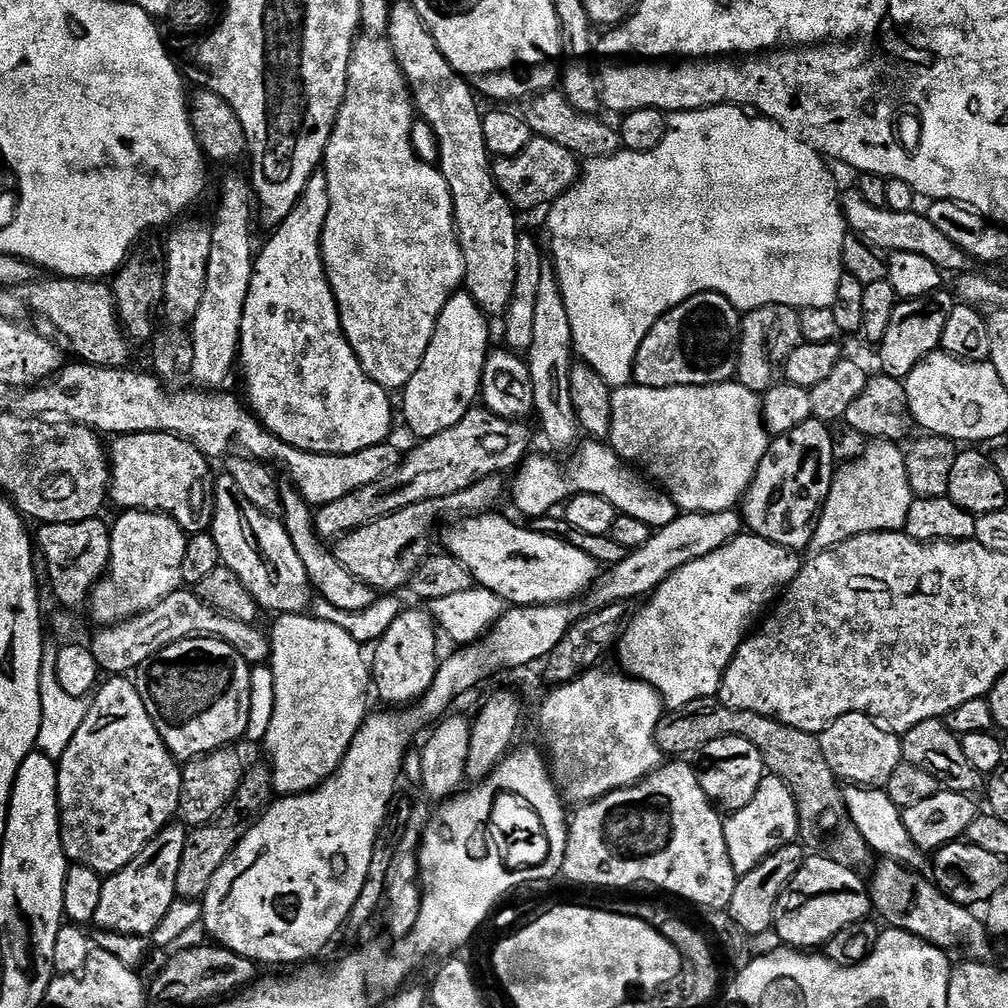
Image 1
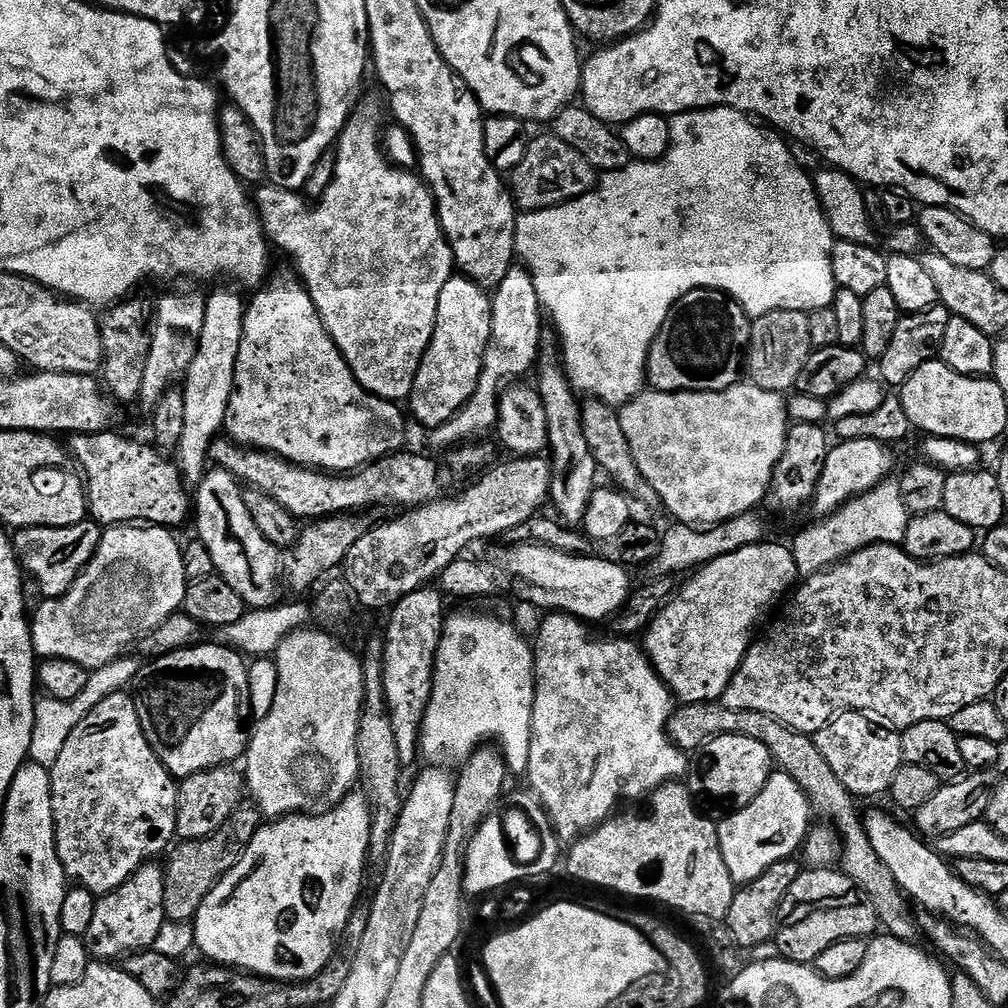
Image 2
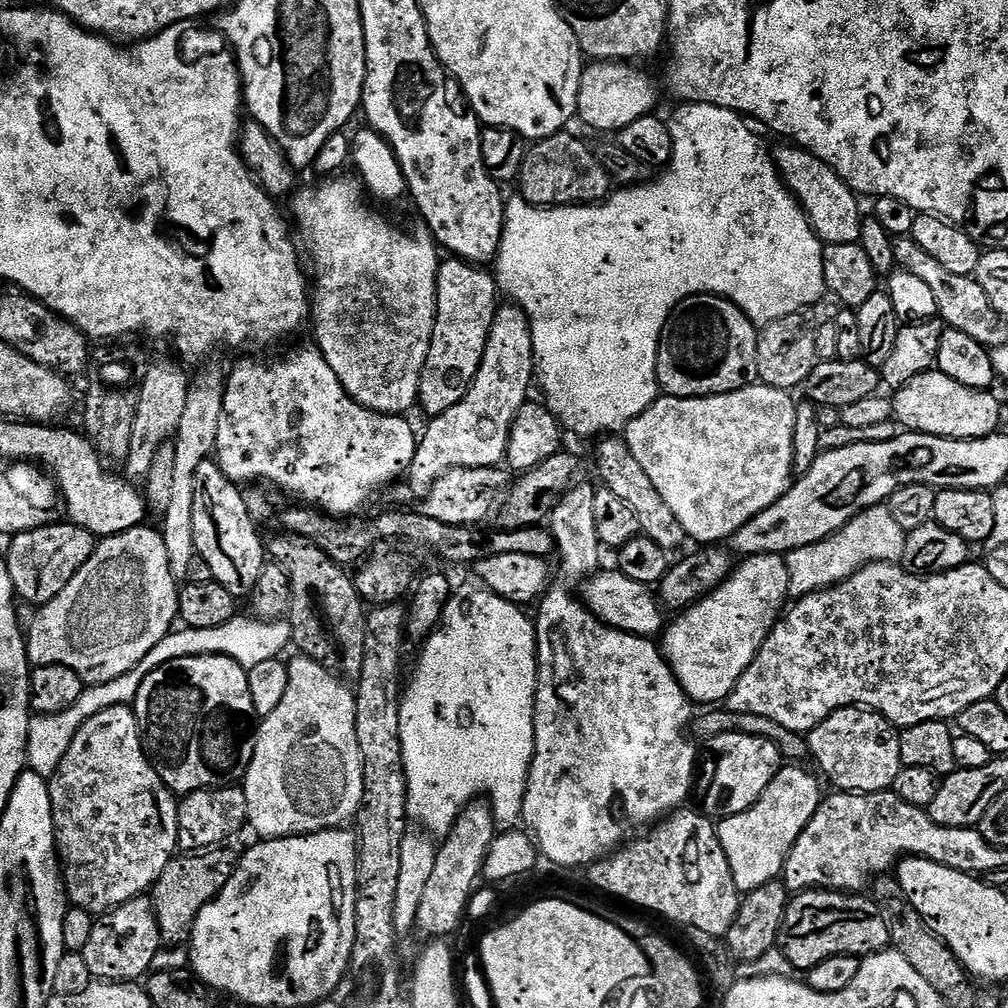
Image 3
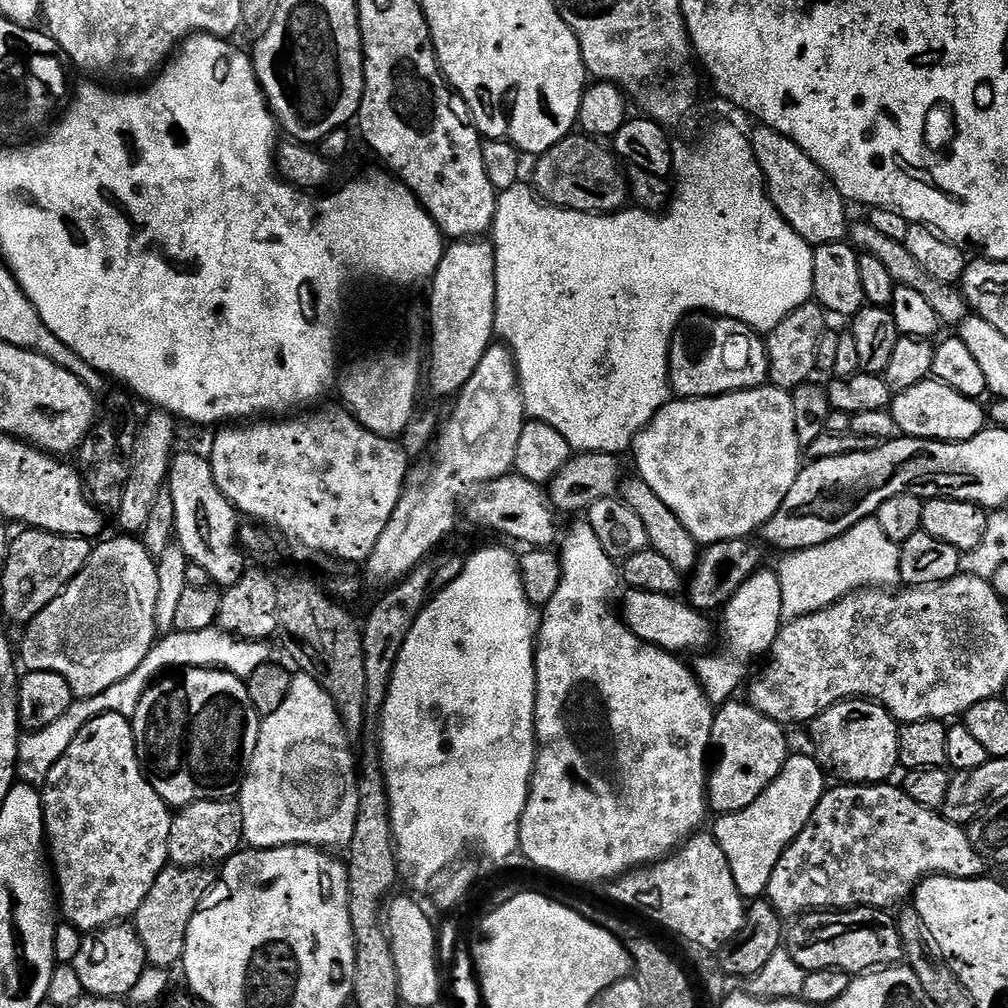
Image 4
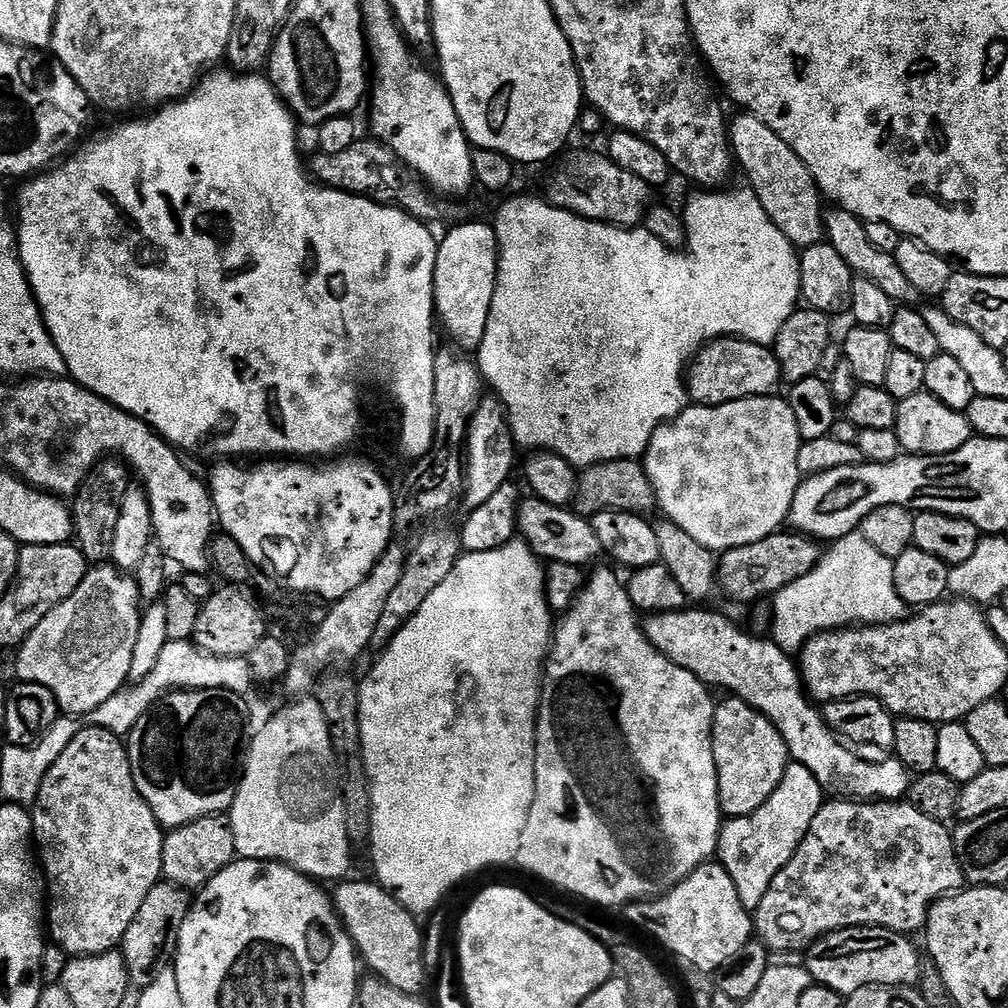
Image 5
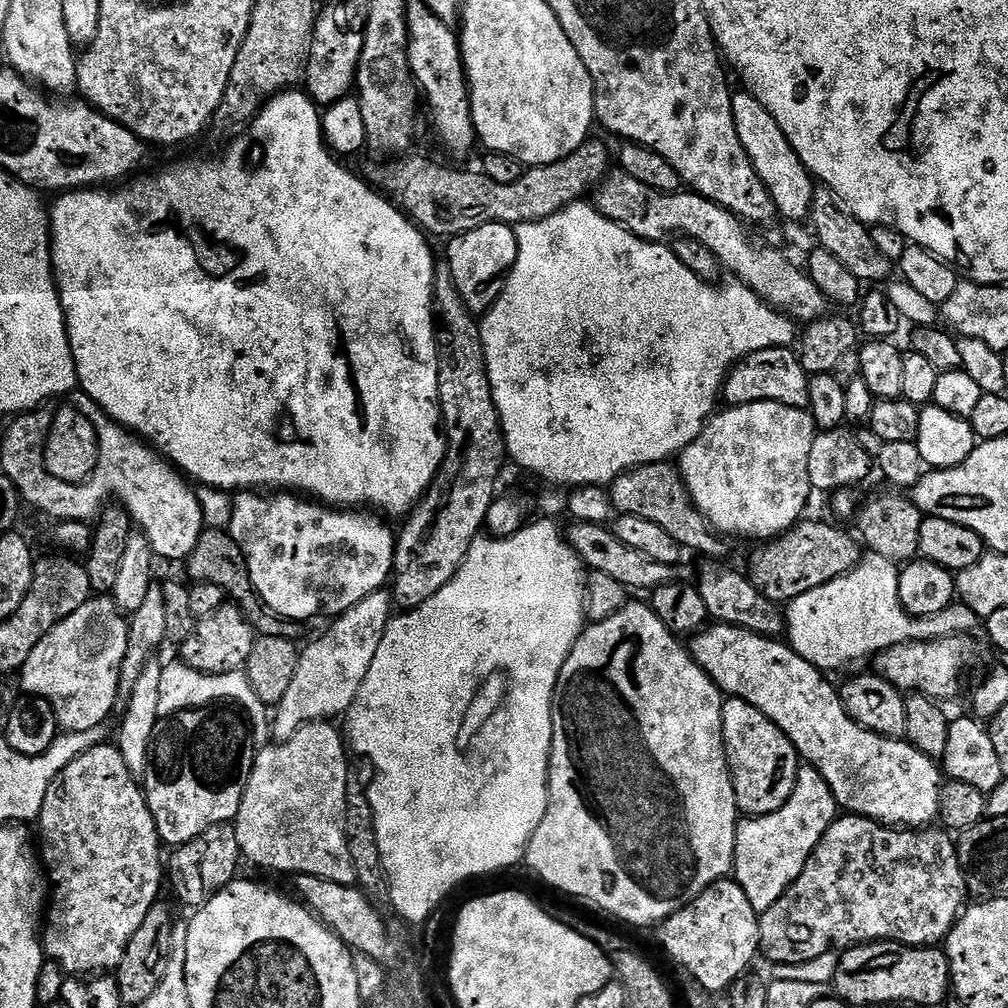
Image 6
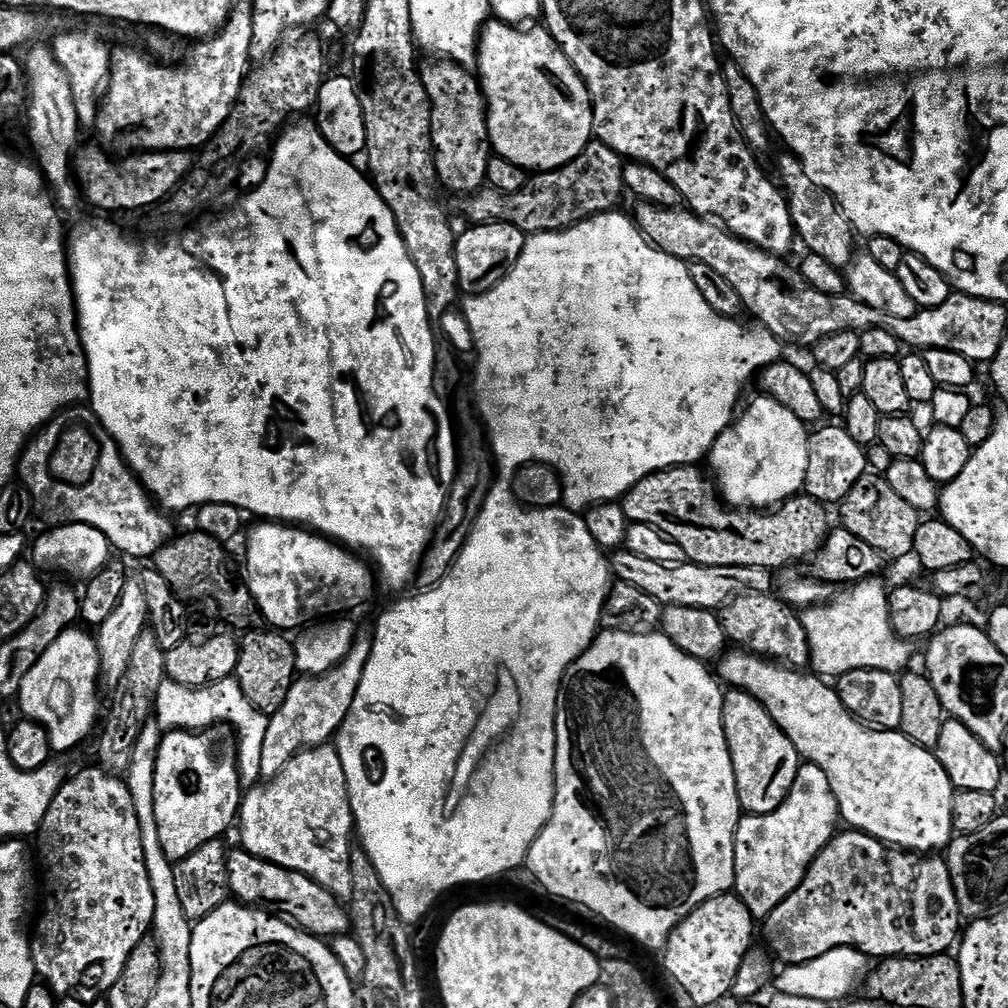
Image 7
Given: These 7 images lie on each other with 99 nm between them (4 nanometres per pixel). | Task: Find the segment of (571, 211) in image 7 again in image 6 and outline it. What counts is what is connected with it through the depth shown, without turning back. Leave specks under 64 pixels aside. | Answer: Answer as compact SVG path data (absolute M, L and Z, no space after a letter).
M595 138L585 140L582 146L578 146L578 150L574 150L558 162L529 167L518 178L518 182L509 184L494 182L494 178L484 175L480 170L459 172L456 168L447 168L444 164L435 164L424 156L416 155L405 154L399 158L389 159L387 162L376 162L380 164L368 164L364 168L363 175L373 189L379 190L397 208L407 213L425 233L433 237L434 235L444 236L443 238L461 236L470 230L478 230L478 226L487 224L519 226L526 222L538 222L542 218L550 218L566 206L583 201L610 171L608 148L602 141Z

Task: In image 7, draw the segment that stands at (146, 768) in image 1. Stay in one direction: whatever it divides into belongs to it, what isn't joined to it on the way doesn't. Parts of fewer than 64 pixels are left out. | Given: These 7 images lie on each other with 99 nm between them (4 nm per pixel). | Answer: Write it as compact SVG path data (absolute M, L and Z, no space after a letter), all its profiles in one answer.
M99 766L84 768L77 776L69 775L56 797L50 802L50 810L46 810L44 820L38 825L38 841L40 840L40 856L38 852L38 864L44 867L44 909L40 912L40 921L35 921L34 931L31 933L32 961L36 967L37 977L55 993L57 997L63 998L75 993L76 987L88 976L91 968L97 968L109 976L109 981L116 981L126 966L127 959L138 946L149 935L155 918L154 892L151 890L150 877L146 870L146 862L143 860L143 848L141 831L138 824L138 816L135 813L134 801L130 790L127 789L125 781L119 775L104 771Z

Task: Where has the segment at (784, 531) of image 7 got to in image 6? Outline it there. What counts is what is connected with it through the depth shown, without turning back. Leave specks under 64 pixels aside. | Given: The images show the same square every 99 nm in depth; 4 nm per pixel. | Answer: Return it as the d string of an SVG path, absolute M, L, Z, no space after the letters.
M675 463L639 464L637 468L629 468L611 483L610 497L613 509L619 515L646 518L646 522L654 522L657 526L662 526L662 530L666 530L666 534L670 534L670 538L674 538L674 542L678 542L681 549L688 551L689 548L692 552L701 552L702 555L708 556L704 558L720 558L716 556L720 556L724 552L723 542L725 543L725 541L717 535L708 519L692 504L692 500L688 496L688 489L684 486L684 479L680 477L679 467Z

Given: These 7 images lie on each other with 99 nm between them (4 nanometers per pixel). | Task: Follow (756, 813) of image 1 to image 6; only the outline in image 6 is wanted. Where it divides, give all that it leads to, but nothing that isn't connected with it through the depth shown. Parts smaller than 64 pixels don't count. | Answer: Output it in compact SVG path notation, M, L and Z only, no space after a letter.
M804 766L796 773L794 790L781 808L737 823L732 872L736 883L746 890L746 898L750 898L750 906L754 906L756 913L770 910L786 894L837 815L838 805L830 786L826 786L826 778L816 768Z

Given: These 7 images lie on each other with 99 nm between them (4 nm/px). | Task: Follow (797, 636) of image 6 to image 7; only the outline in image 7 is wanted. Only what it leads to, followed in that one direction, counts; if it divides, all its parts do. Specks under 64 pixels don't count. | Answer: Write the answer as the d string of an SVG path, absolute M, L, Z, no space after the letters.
M880 578L861 580L859 584L837 591L826 604L815 604L813 608L803 609L800 621L810 642L810 668L815 675L821 678L838 678L842 674L850 674L850 670L882 670L900 674L911 665L908 663L912 660L913 645L901 638L890 622L889 589L884 588L882 581Z

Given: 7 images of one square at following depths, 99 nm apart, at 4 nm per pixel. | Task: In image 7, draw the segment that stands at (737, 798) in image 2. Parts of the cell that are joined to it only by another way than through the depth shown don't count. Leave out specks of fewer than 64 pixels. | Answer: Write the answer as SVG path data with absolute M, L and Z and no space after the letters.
M739 690L725 691L724 729L741 809L754 816L778 810L778 806L782 806L782 802L790 794L802 763L794 742L786 738L784 731L762 706L762 702L754 699L749 692Z

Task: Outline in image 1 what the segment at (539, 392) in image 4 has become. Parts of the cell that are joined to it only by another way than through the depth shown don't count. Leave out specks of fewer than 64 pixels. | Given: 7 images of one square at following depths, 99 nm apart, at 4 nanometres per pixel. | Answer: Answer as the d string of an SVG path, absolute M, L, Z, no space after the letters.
M716 104L713 108L671 113L666 120L664 137L649 152L621 150L613 156L599 156L583 161L580 179L570 190L552 201L547 209L548 236L552 239L551 263L555 267L562 298L566 302L566 314L570 314L575 355L605 380L609 389L615 390L633 383L632 366L636 361L638 346L642 344L654 322L661 320L670 309L685 304L691 296L716 292L726 297L741 314L773 306L787 306L797 310L831 308L838 292L844 263L842 250L850 229L845 223L841 197L832 185L832 176L828 173L827 166L829 167L825 157L806 146L806 142L795 140L773 120L766 120L759 114L749 114L734 104Z

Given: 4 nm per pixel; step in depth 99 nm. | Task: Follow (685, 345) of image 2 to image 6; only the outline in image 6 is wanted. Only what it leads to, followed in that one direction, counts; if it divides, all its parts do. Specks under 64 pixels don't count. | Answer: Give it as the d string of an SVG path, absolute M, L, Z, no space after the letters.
M791 347L758 350L733 364L732 371L724 378L722 400L728 406L750 402L782 402L786 406L807 409L809 379L809 373L800 365L799 355Z

